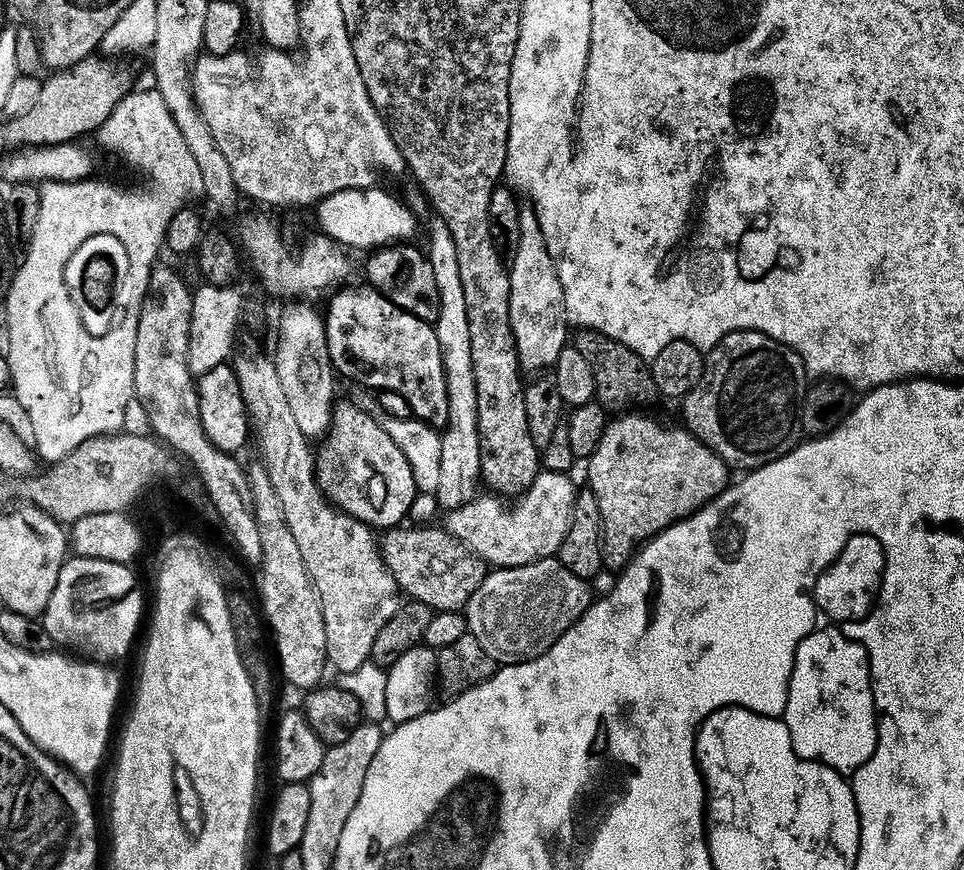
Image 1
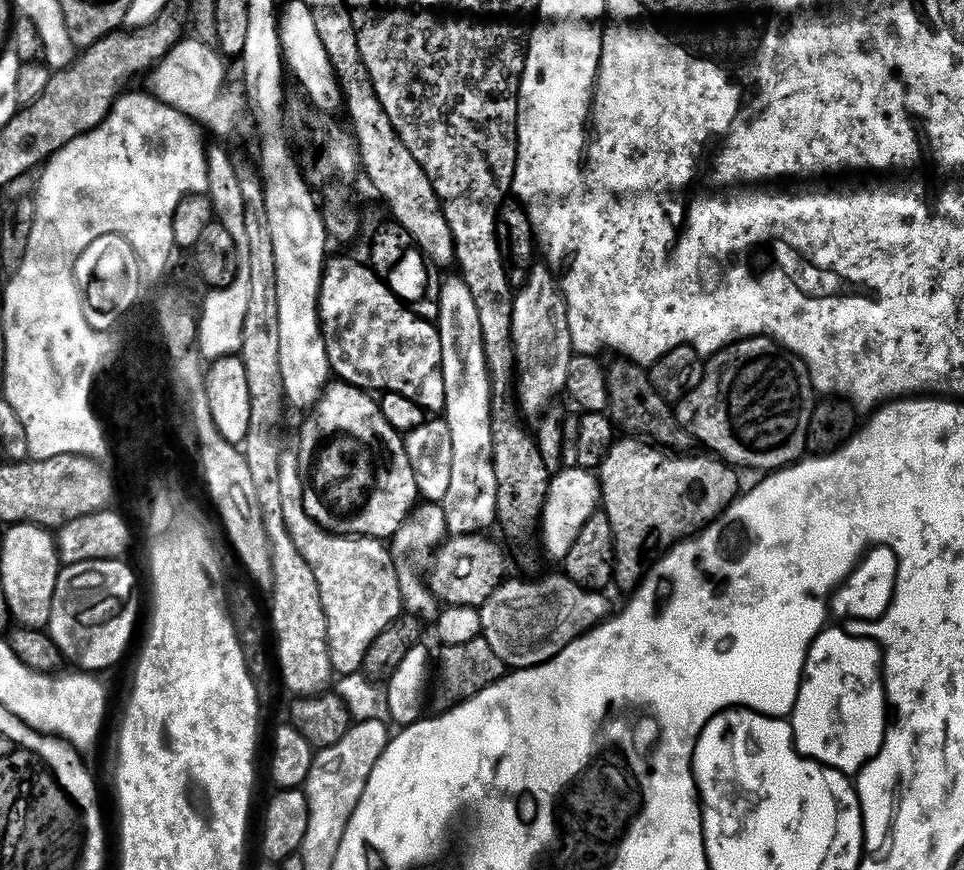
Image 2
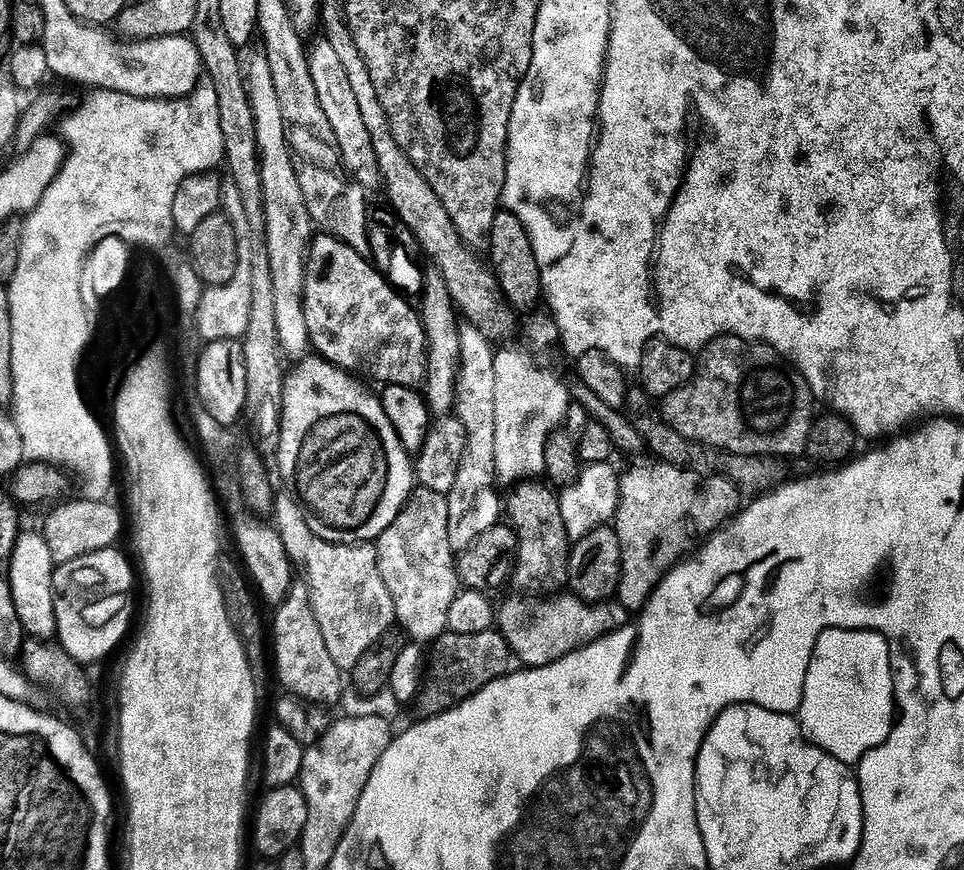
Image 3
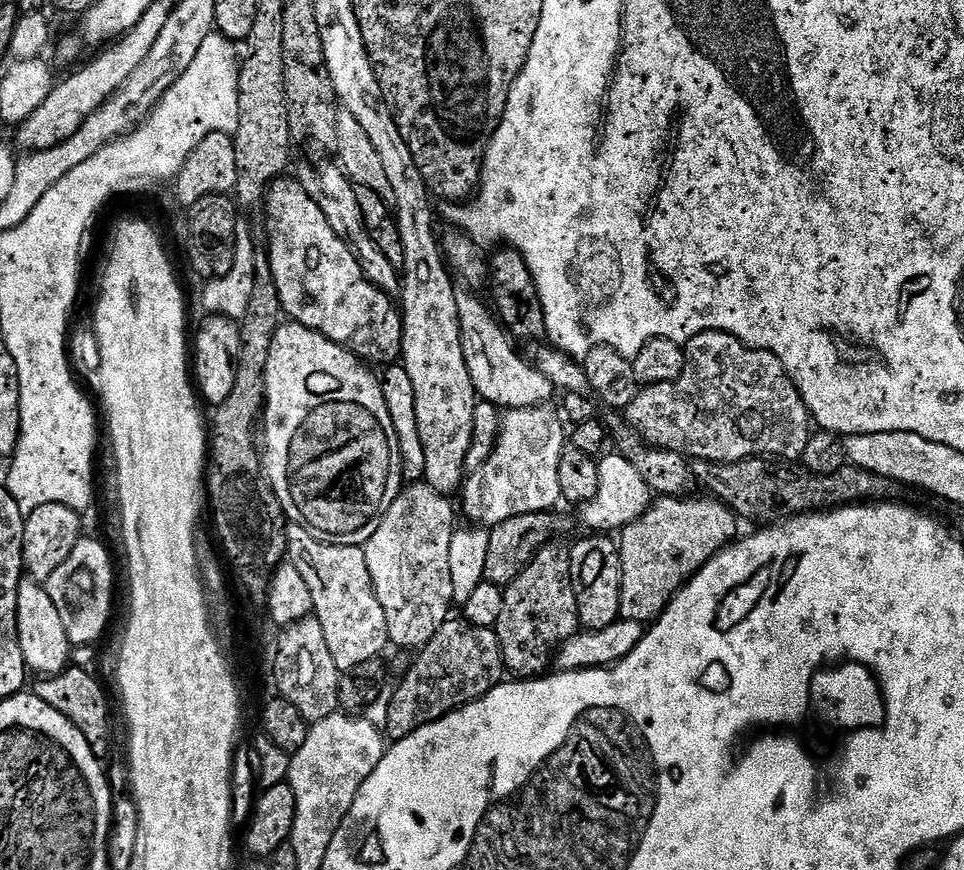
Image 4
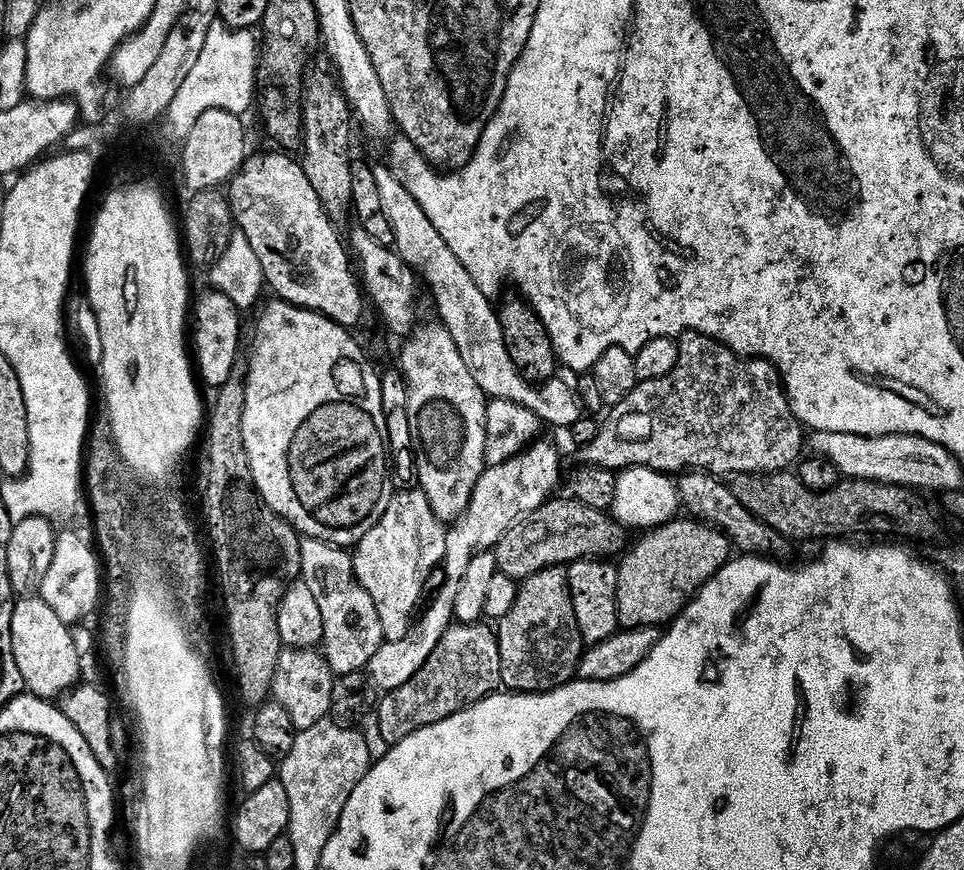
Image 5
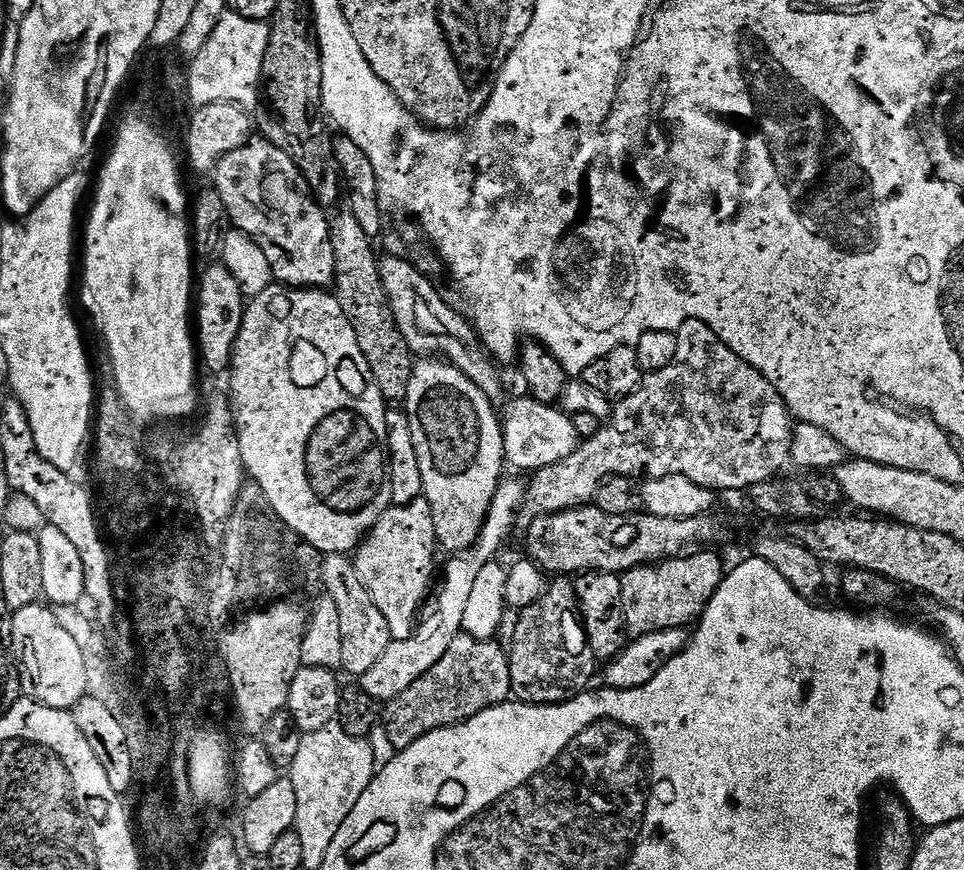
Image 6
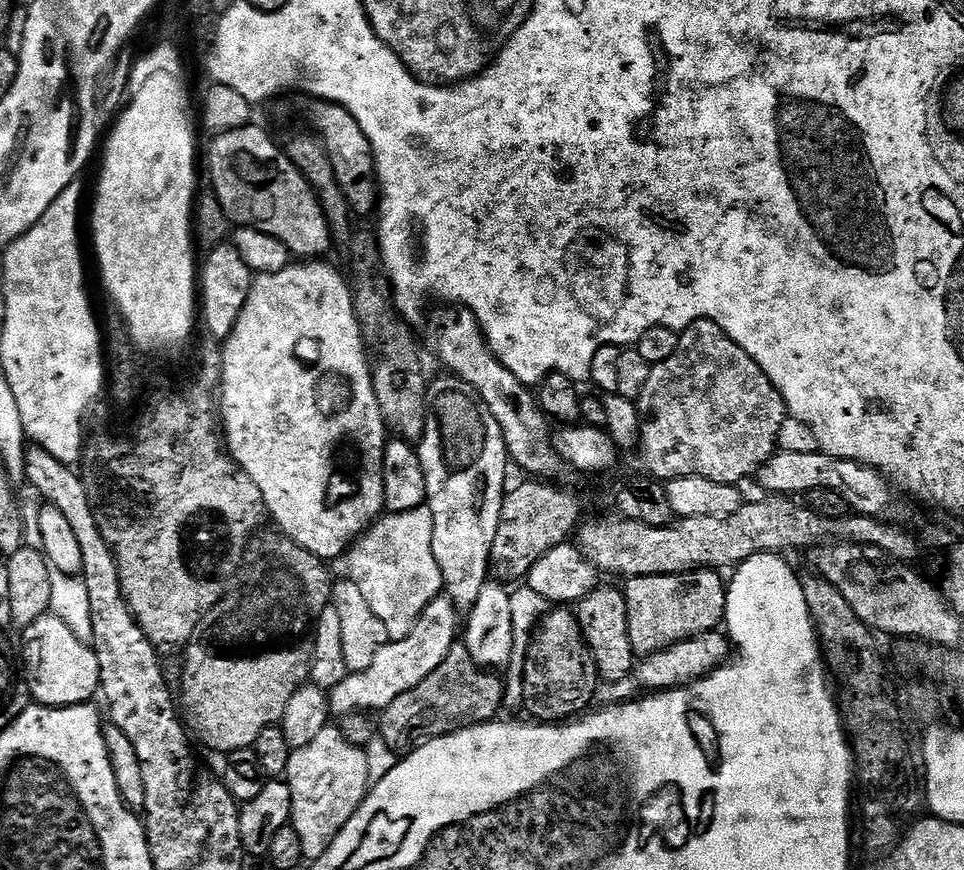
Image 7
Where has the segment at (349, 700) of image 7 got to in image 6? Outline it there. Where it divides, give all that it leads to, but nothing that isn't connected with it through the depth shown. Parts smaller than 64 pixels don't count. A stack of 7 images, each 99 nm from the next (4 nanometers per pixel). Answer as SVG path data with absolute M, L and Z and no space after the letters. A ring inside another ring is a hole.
M501 479L496 487L488 513L484 519L482 530L478 538L472 543L467 552L462 552L451 557L452 561L444 568L444 585L440 588L440 597L436 600L436 605L432 608L432 613L428 617L421 619L415 625L410 638L397 640L388 645L386 654L366 670L366 674L359 677L359 687L366 694L370 694L378 702L387 702L398 698L402 690L407 690L413 682L418 682L442 654L450 647L450 642L454 642L456 636L462 632L462 610L466 610L466 601L470 598L470 589L474 587L474 581L478 579L478 570L482 566L493 563L500 552L500 547L508 540L508 534L522 512L524 502L525 481Z

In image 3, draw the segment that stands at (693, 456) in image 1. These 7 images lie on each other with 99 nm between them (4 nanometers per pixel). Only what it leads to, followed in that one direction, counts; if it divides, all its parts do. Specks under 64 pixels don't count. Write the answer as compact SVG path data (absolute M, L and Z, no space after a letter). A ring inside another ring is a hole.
M652 462L649 468L632 468L628 473L623 473L620 476L620 505L616 507L614 521L616 537L620 543L618 603L630 614L639 613L647 606L648 599L660 581L677 564L693 555L697 547L696 539L719 532L741 508L740 492L724 476L689 472L686 468L675 468L663 462Z

